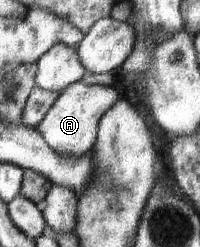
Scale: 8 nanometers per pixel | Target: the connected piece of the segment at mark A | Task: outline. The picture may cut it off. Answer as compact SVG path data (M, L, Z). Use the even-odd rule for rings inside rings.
M76 81L76 84L71 84L64 92L58 94L44 120L34 129L61 155L86 155L92 152L95 145L99 120L116 102L118 102L118 92L114 90L114 86Z

